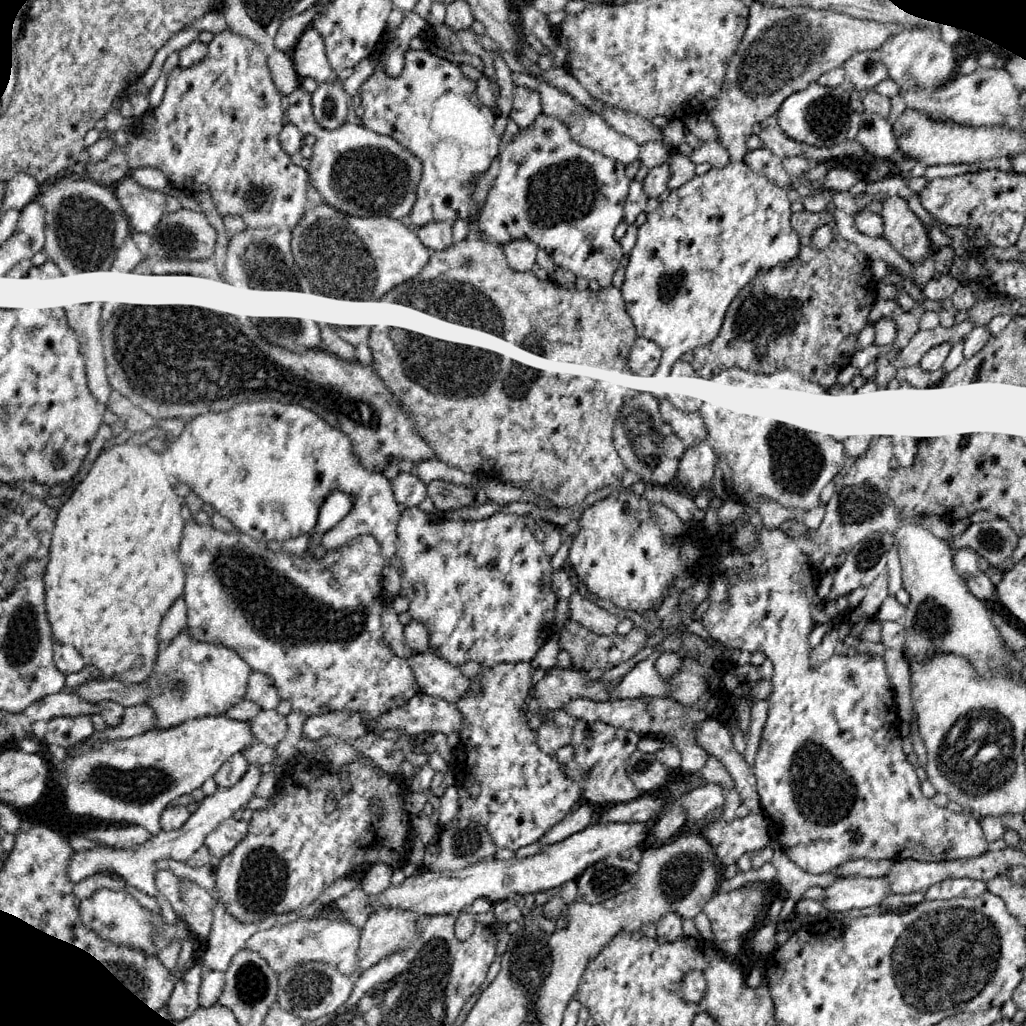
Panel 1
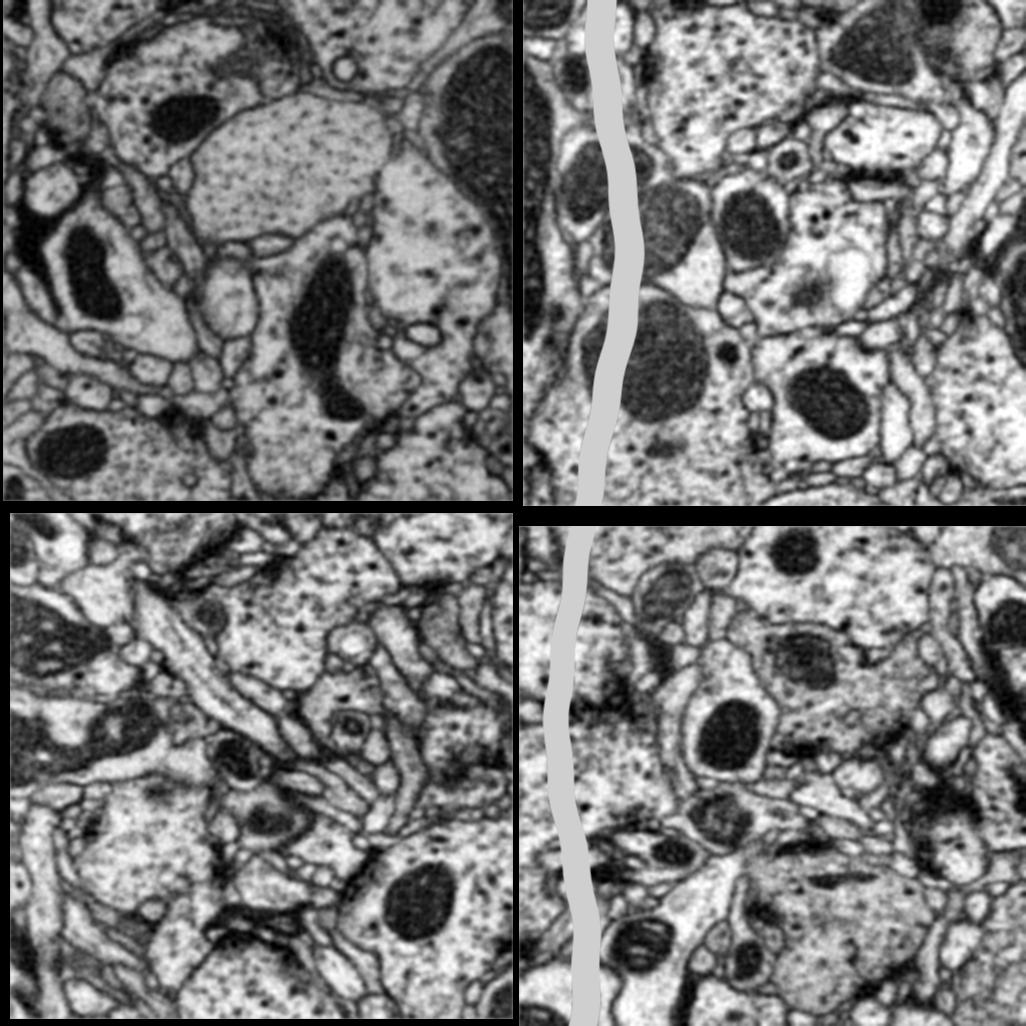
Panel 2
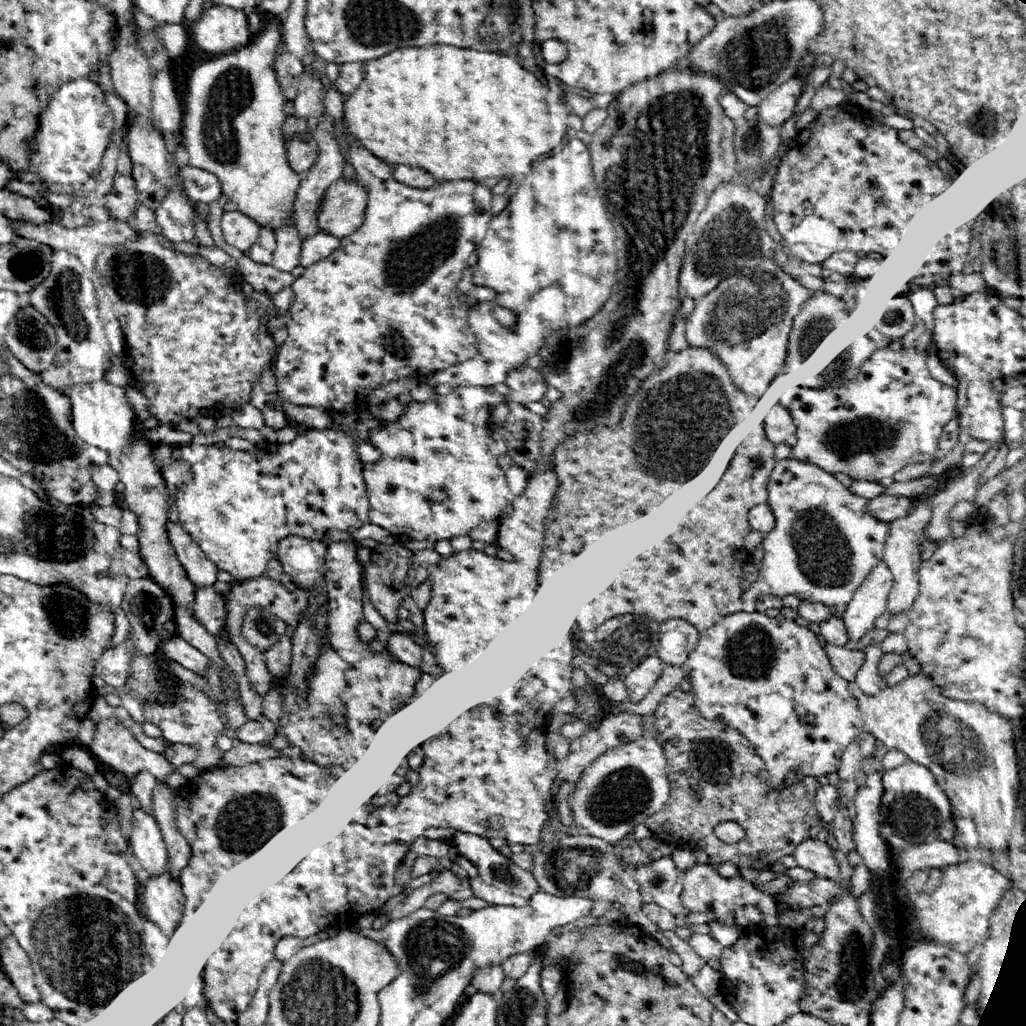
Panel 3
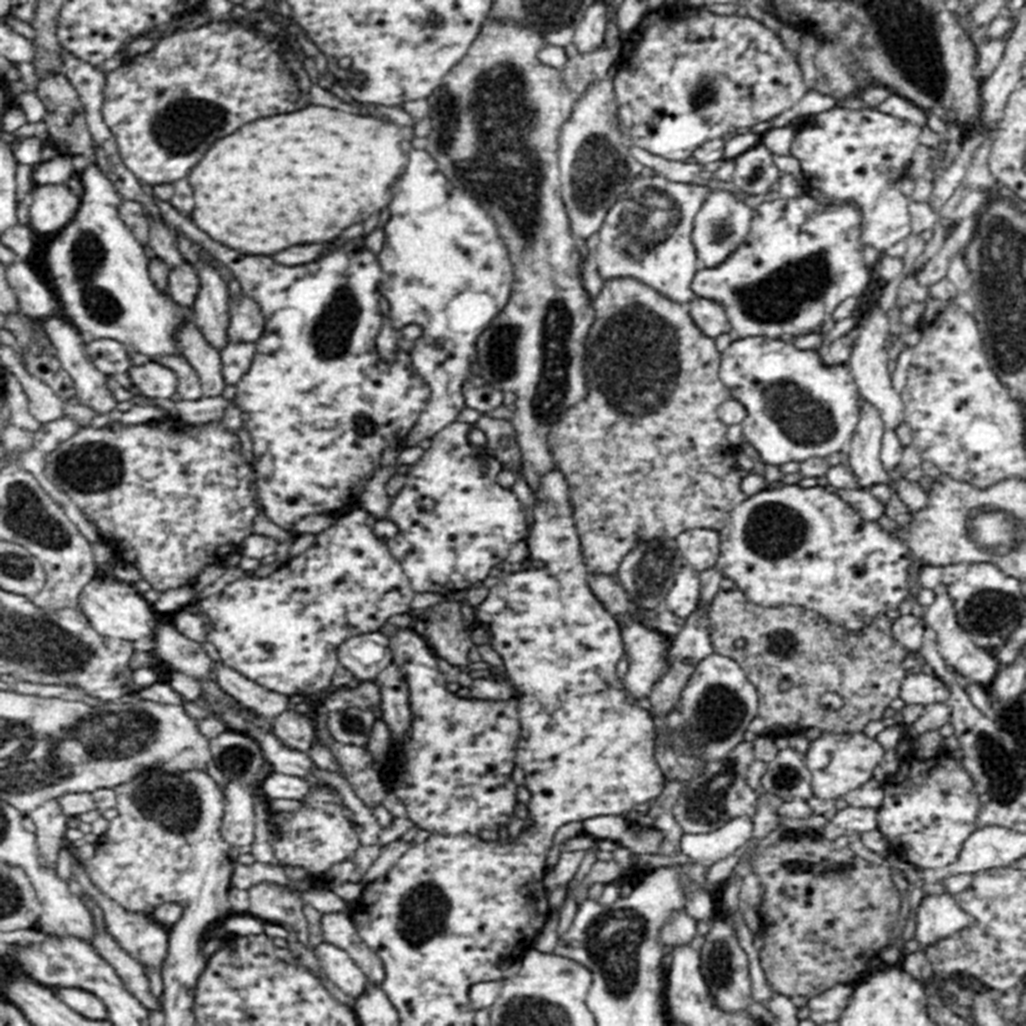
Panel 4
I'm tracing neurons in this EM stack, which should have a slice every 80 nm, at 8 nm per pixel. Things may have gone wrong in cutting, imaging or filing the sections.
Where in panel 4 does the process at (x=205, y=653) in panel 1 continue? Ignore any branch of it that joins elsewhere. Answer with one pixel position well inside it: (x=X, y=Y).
(x=246, y=321)

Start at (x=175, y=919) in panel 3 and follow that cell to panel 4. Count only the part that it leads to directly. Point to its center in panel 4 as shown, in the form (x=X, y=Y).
(x=377, y=1014)

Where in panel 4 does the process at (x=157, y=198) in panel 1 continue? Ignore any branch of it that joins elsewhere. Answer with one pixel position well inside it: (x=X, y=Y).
(x=590, y=37)

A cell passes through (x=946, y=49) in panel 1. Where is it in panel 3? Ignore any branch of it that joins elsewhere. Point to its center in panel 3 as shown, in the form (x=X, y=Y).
(x=960, y=915)

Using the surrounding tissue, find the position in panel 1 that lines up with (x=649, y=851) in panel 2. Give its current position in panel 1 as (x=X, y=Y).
(x=853, y=578)

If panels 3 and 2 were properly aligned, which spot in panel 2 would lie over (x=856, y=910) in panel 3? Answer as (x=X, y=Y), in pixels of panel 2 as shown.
(x=998, y=731)

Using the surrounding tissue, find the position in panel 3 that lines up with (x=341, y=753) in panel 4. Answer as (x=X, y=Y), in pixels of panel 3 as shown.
(x=241, y=642)

